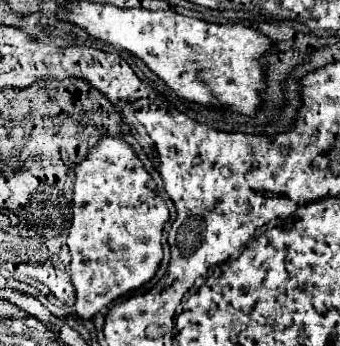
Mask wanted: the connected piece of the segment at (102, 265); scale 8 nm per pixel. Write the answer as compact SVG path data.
M103 136L93 146L87 158L75 168L75 196L73 196L73 220L67 236L71 250L71 282L77 292L75 312L81 318L93 318L99 310L107 308L119 296L147 284L163 260L161 232L169 220L169 210L161 198L155 180L137 158L135 150L121 138Z

